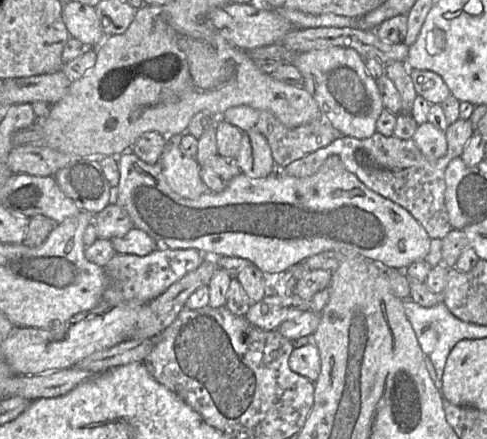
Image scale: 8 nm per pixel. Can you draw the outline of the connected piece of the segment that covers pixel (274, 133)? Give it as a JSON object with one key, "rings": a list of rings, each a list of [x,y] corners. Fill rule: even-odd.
{"rings":[[[247,105],[233,106],[223,114],[224,121],[237,126],[241,131],[256,130],[264,135],[271,148],[272,156],[279,169],[283,169],[292,162],[308,154],[324,148],[343,134],[334,128],[324,117],[296,128],[283,125],[272,113],[255,109]]]}

